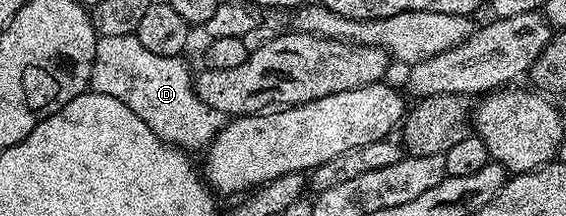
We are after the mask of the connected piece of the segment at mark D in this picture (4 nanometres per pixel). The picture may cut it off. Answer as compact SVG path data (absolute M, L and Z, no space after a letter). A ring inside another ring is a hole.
M136 35L99 36L90 89L96 94L114 96L115 100L122 101L169 145L191 152L200 151L208 147L214 135L221 130L225 116L199 100L193 87L193 72L185 60L180 55L160 56L148 51Z

